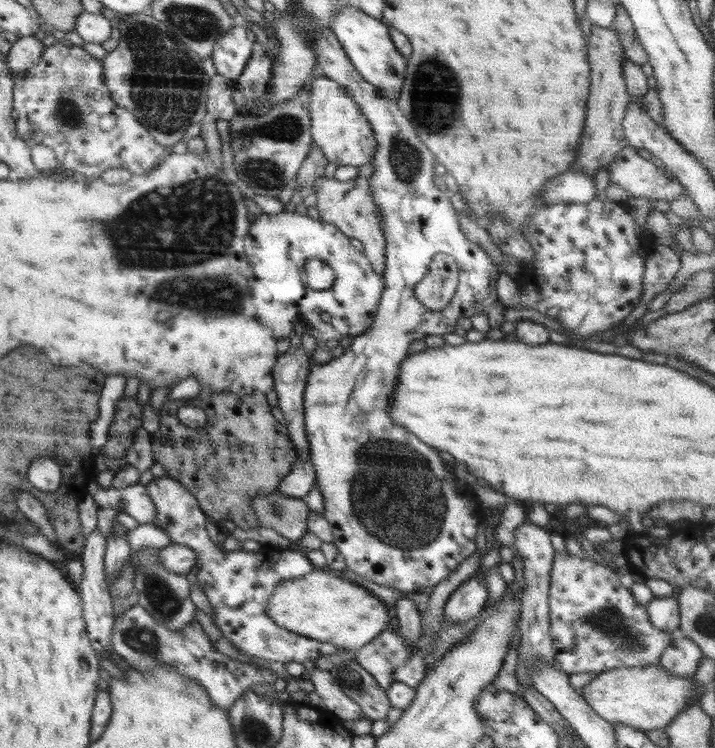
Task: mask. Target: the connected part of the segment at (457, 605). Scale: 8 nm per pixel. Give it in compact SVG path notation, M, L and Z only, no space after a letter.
M478 572L471 576L466 583L458 587L443 610L443 618L451 622L470 622L478 616L488 604L488 585L485 577L478 579Z

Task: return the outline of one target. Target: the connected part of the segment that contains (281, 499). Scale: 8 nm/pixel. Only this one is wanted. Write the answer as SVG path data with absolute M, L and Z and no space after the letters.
M280 488L265 497L258 495L249 502L256 521L262 528L272 528L290 542L300 540L308 532L310 509L301 498L282 494Z

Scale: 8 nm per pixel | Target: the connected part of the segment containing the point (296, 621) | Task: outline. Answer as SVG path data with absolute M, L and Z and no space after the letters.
M319 569L280 583L268 601L267 613L290 632L353 650L374 640L390 624L388 609L377 596L338 573Z

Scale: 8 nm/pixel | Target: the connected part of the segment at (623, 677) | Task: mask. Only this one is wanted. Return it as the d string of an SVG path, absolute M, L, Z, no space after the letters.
M660 665L644 668L620 668L599 673L586 686L579 689L581 697L612 726L628 725L648 732L664 729L691 704L697 684L694 675L678 678Z

